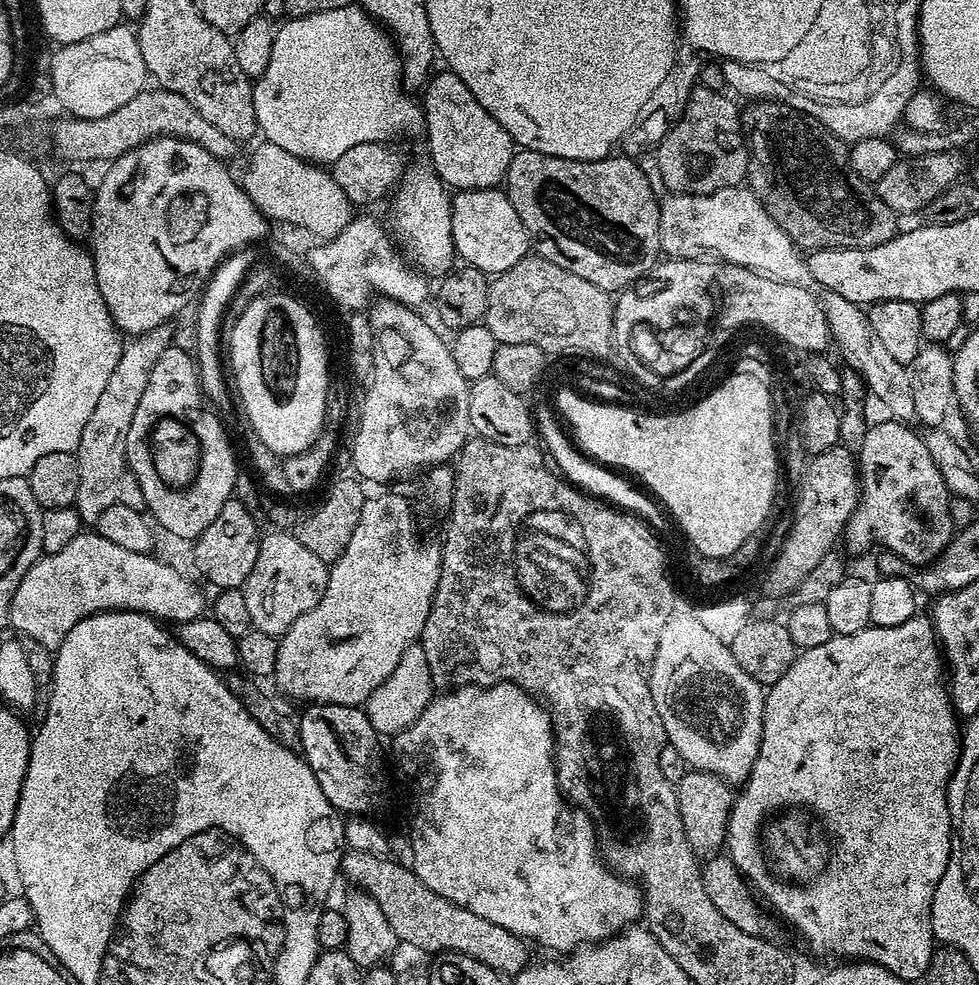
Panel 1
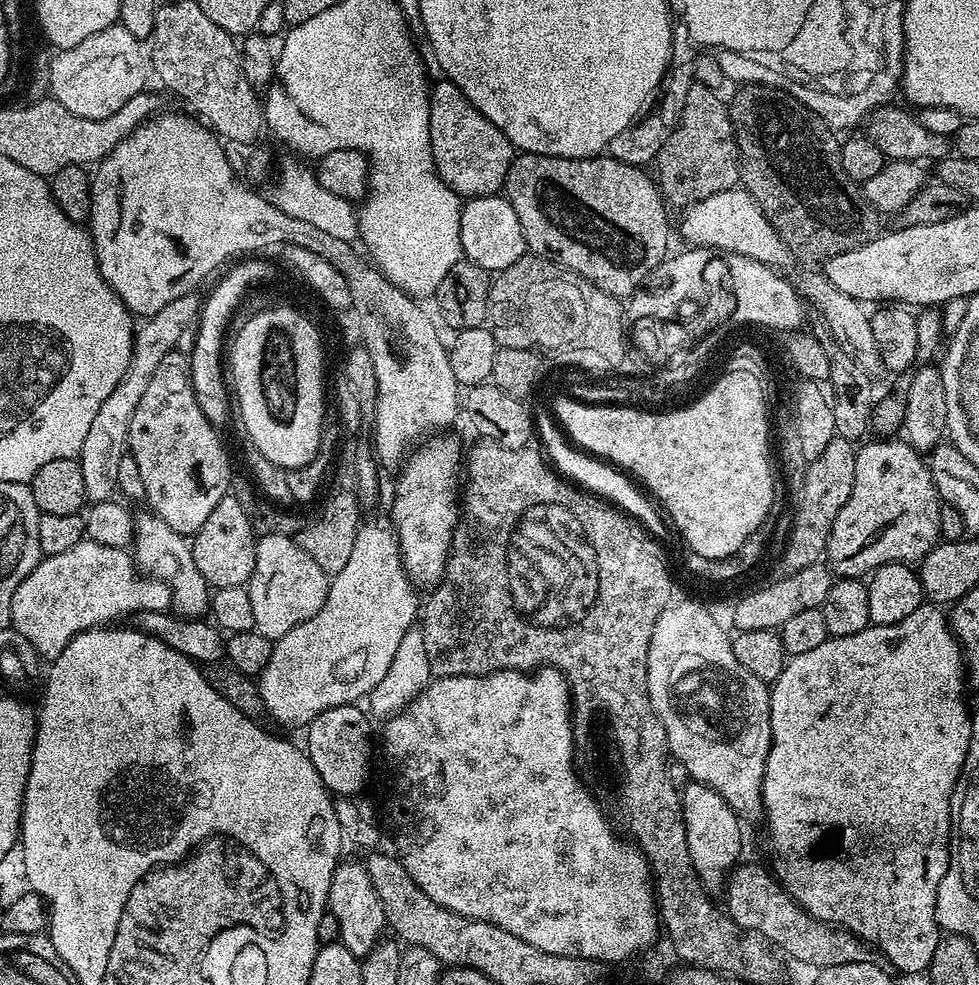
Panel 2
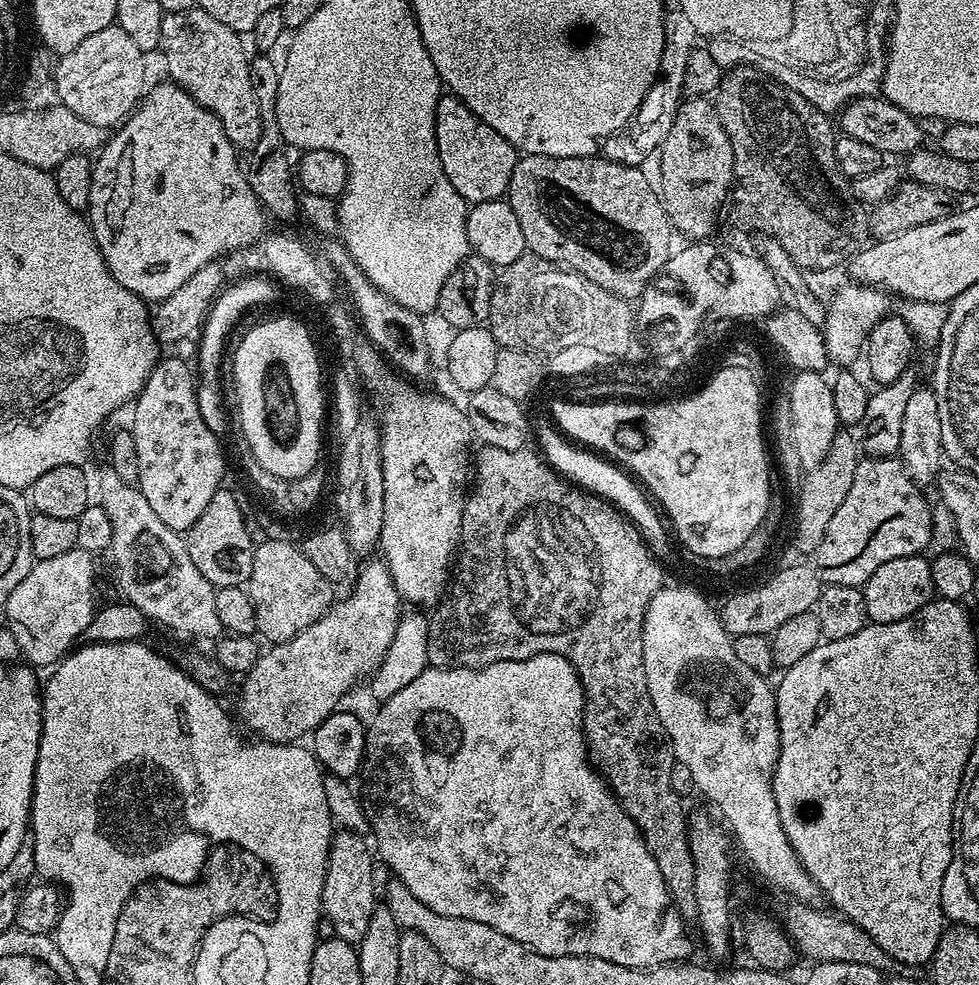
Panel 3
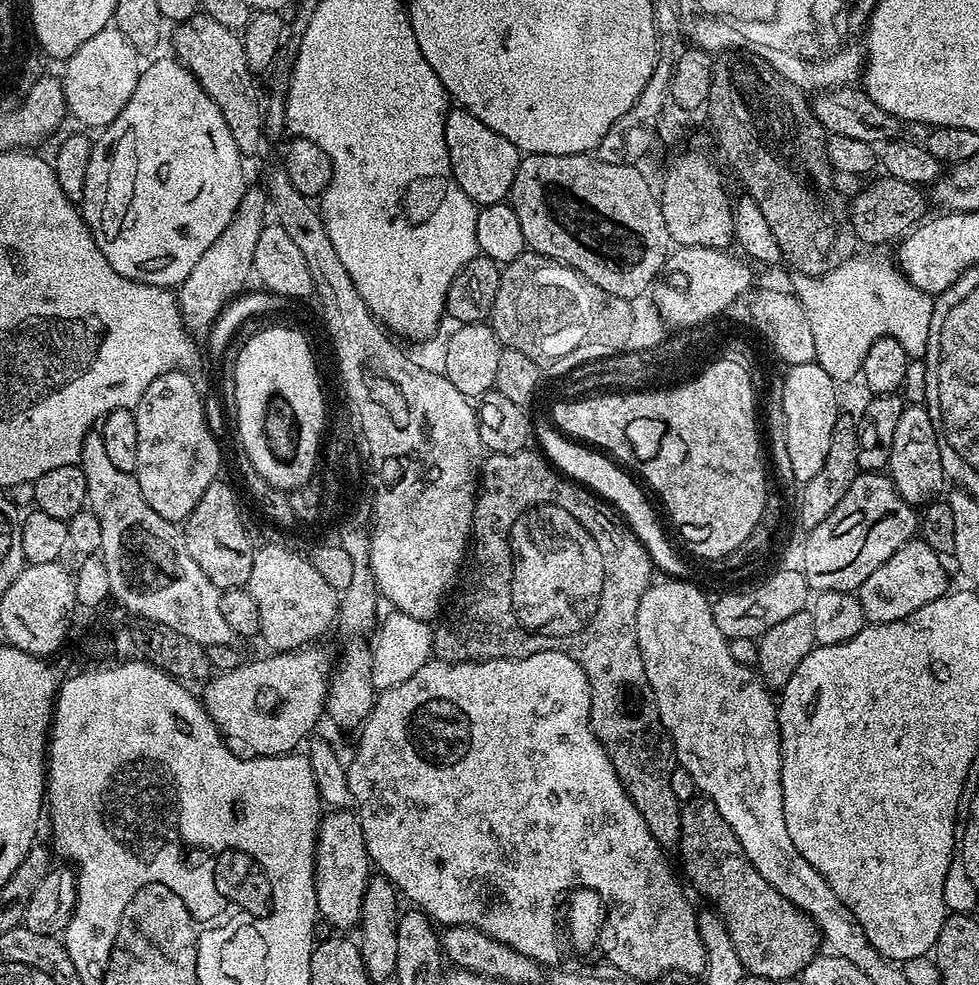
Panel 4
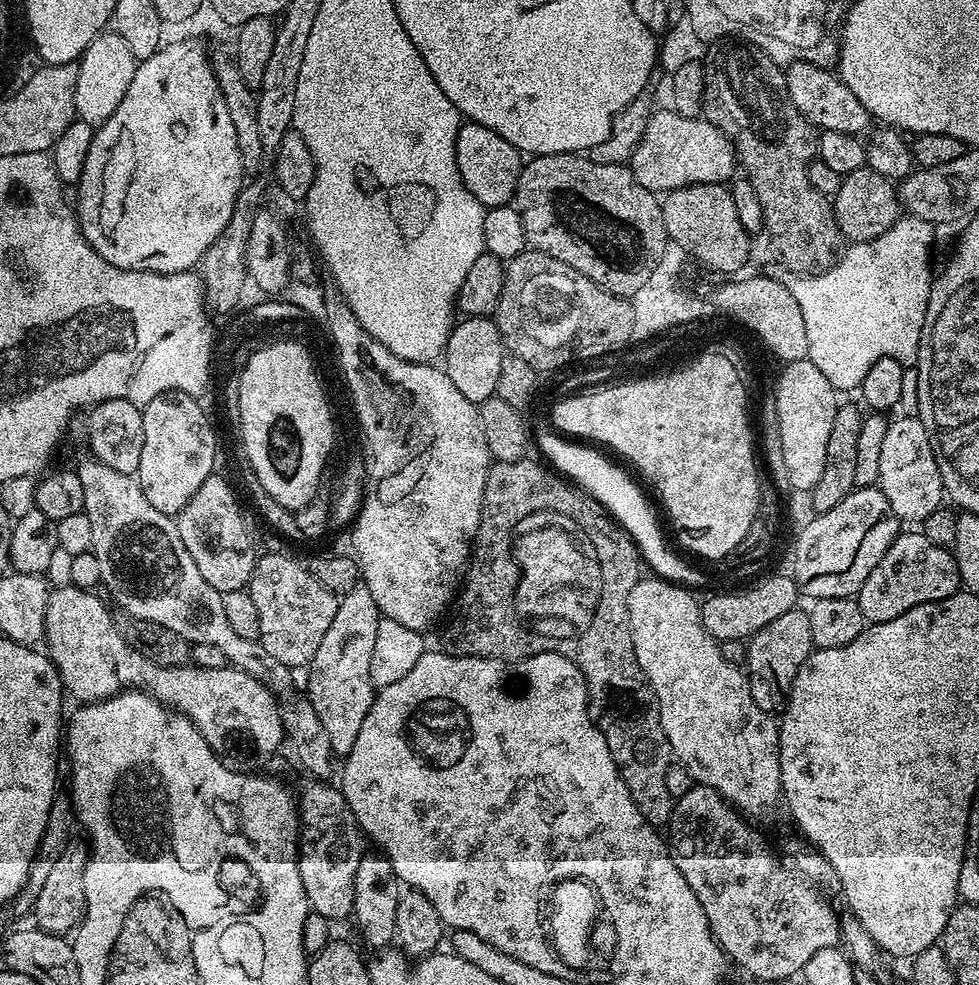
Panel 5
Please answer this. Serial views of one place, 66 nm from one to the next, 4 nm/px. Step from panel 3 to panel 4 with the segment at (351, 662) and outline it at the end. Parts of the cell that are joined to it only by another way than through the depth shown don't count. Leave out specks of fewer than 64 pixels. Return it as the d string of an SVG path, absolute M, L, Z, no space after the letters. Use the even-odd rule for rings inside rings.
M320 646L298 648L295 652L272 652L265 660L241 662L229 672L216 672L203 685L202 703L208 717L228 742L228 749L249 760L259 756L286 756L309 739L310 733L325 715L330 679L328 656Z

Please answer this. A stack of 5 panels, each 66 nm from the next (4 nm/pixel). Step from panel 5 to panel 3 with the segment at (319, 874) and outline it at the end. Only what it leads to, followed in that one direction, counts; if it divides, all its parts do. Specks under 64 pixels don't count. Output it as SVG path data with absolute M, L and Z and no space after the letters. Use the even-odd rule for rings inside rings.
M340 830L333 835L328 851L328 869L322 886L320 907L323 915L334 921L336 936L347 944L358 946L366 938L366 926L370 926L370 914L378 906L378 884L372 873L374 852L359 832Z

